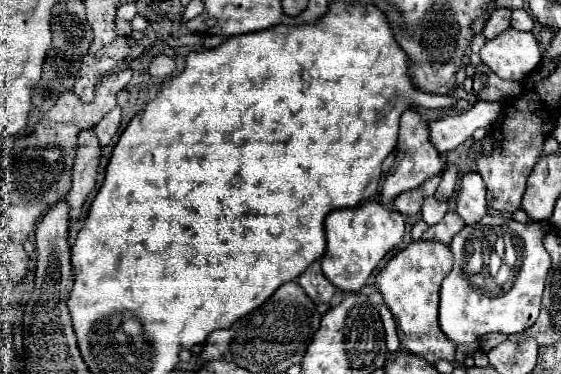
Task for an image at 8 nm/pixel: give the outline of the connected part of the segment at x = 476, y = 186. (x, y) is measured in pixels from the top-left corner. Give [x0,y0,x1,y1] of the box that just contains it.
[456,172,488,224]

